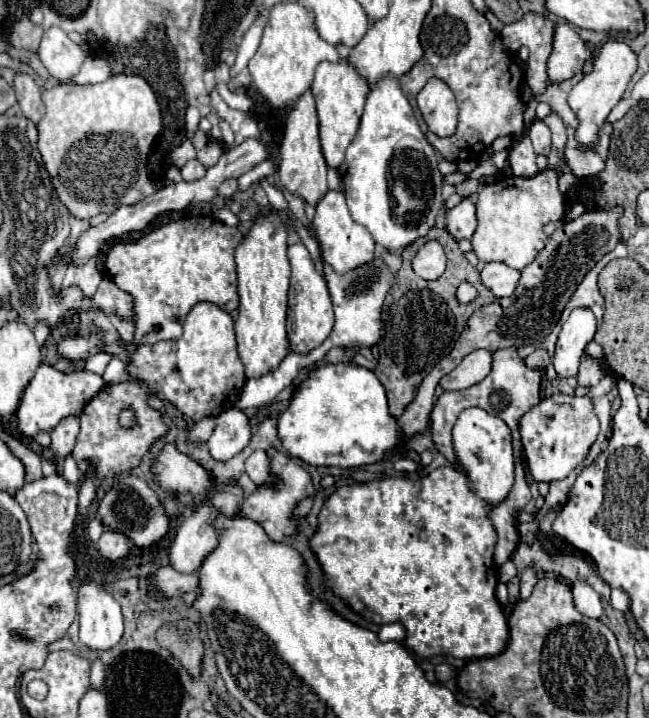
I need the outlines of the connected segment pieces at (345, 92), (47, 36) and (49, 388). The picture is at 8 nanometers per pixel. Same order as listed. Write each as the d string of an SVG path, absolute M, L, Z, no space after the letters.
M321 62L315 70L315 78L311 84L311 92L315 98L317 108L317 120L319 120L319 140L321 150L325 156L327 166L339 168L345 160L345 150L353 142L353 136L357 134L365 98L369 94L367 82L347 64L347 62Z
M53 26L43 34L39 58L55 80L67 84L79 72L87 54L81 44L75 44L61 28Z
M41 364L37 368L33 380L29 382L29 386L23 392L23 400L21 400L21 406L17 410L19 430L31 438L37 436L39 432L51 432L63 418L79 414L85 408L85 404L101 392L103 386L105 386L103 378L99 374L89 372L89 370L65 374L65 372L55 370L53 366Z

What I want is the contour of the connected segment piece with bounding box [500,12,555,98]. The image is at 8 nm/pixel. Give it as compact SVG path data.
M537 12L523 14L521 20L507 24L500 32L501 42L509 52L517 52L521 46L529 48L527 60L527 84L533 90L533 98L545 90L547 58L553 48L555 24Z

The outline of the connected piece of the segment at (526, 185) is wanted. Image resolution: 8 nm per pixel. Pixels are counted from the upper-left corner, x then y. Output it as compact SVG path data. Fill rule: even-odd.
M547 168L531 178L507 176L479 192L477 200L477 230L471 238L473 252L483 262L503 262L515 270L523 270L535 260L547 242L543 224L561 220L563 196L557 188L557 172Z

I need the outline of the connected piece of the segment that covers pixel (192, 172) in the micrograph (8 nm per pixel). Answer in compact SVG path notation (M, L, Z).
M189 160L183 168L181 168L181 176L185 182L193 182L193 180L199 180L201 176L205 176L205 166L199 162L199 160Z

